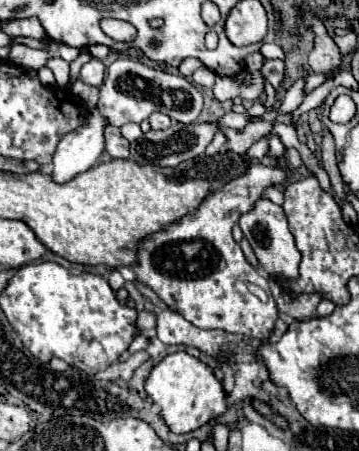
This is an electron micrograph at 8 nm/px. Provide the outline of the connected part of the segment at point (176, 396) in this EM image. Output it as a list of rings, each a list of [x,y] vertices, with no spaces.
[[[187,352],[169,354],[161,362],[157,362],[149,378],[145,380],[145,392],[161,408],[165,424],[175,434],[191,432],[207,424],[211,418],[219,418],[227,412],[227,396],[221,388],[221,380],[213,376],[209,366],[189,356]]]

